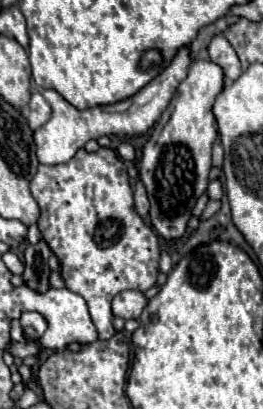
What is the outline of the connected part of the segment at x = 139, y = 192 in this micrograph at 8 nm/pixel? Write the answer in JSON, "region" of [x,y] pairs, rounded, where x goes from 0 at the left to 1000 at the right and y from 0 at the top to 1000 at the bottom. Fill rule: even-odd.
{"region":[[[525,443],[517,447],[517,457],[510,457],[510,496],[517,496],[517,516],[532,521],[532,531],[563,531],[563,511],[570,511],[570,501],[563,501],[563,482],[555,482],[555,462],[548,462],[548,452]]]}

